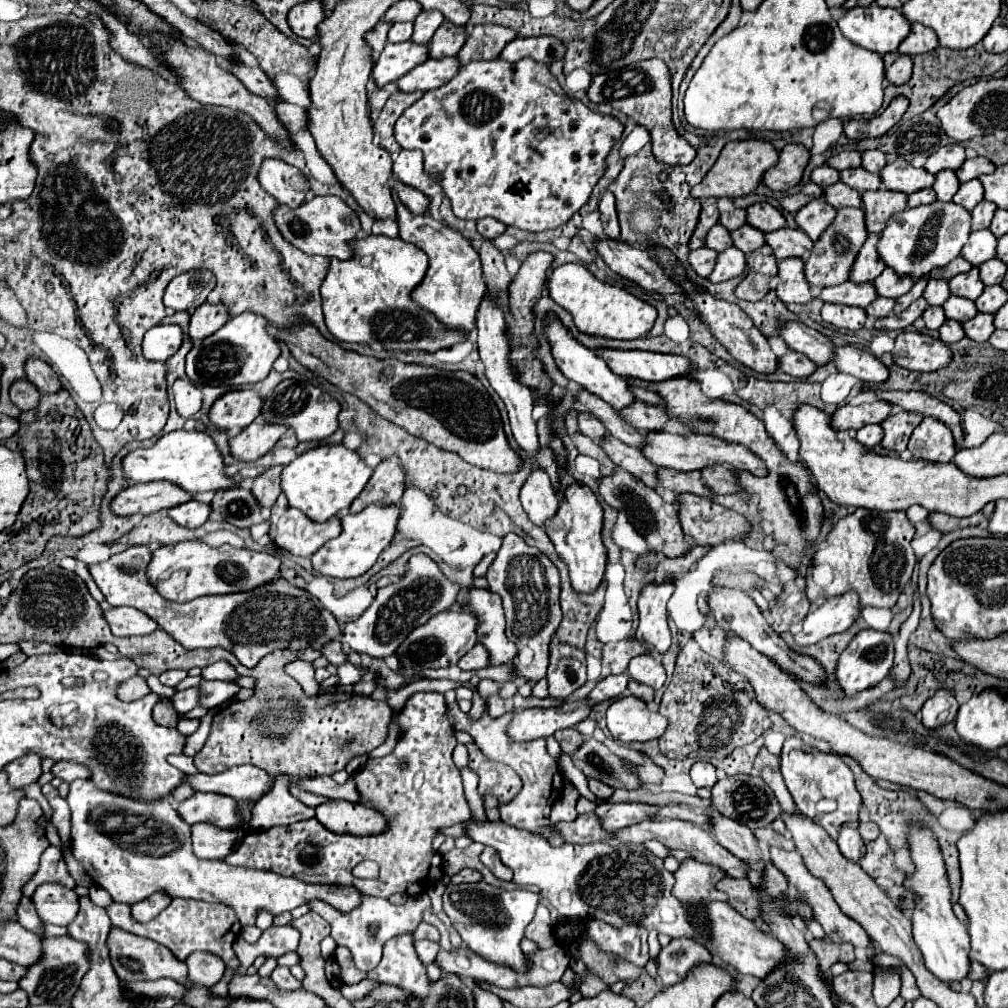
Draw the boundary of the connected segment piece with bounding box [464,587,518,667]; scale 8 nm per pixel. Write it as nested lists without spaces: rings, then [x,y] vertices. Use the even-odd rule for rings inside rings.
[[[470,587],[466,591],[464,609],[478,617],[478,641],[490,653],[490,665],[502,665],[516,657],[518,647],[504,633],[502,599],[490,589]]]

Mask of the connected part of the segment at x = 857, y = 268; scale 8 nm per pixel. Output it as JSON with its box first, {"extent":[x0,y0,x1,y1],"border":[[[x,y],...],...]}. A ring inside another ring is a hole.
{"extent":[850,233,886,283],"border":[[[870,233],[866,243],[862,245],[856,261],[854,261],[854,267],[852,267],[852,273],[850,273],[850,281],[854,283],[864,283],[864,281],[874,281],[886,265],[882,265],[882,259],[878,257],[878,251],[876,251],[876,245],[878,245],[878,237],[880,233]]]}

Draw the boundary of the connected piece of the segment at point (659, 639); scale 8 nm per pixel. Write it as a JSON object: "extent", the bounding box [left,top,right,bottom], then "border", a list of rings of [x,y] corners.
{"extent":[636,581,674,657],"border":[[[672,581],[662,585],[648,585],[642,589],[638,599],[640,625],[636,629],[636,641],[642,643],[646,653],[660,657],[670,649],[670,627],[666,617],[666,603],[674,591]]]}

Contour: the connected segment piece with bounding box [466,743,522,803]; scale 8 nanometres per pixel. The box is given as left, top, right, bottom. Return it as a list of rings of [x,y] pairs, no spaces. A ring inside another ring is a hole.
[[[468,743],[466,747],[468,747],[468,755],[470,755],[468,767],[480,777],[478,793],[482,797],[494,795],[494,797],[498,797],[500,803],[506,803],[520,793],[522,779],[518,777],[518,773],[514,773],[506,765],[496,765],[492,761],[488,761],[474,743]]]

